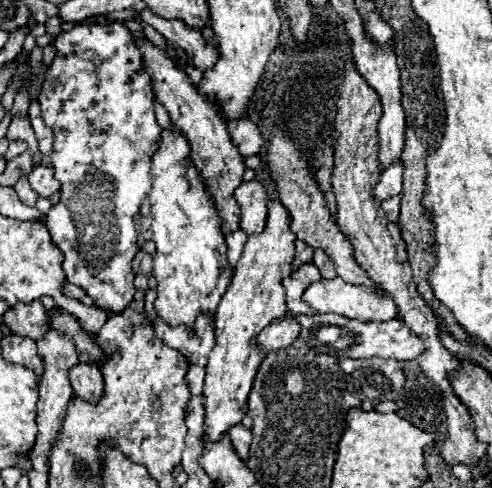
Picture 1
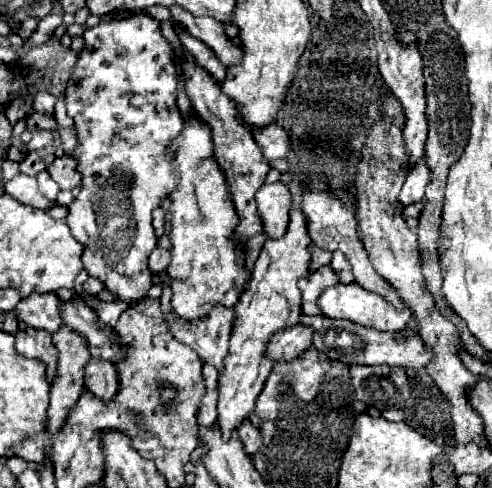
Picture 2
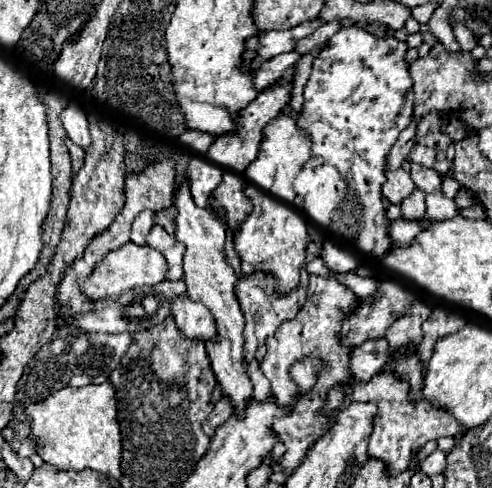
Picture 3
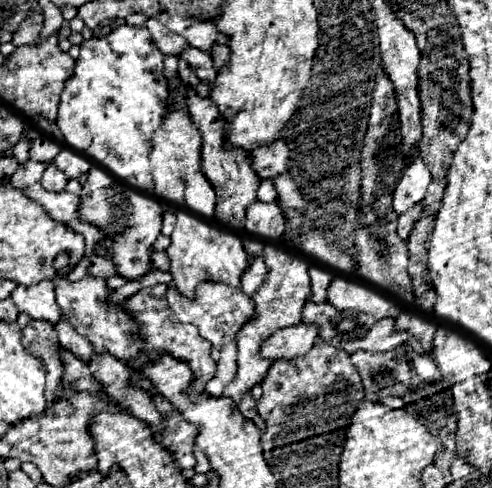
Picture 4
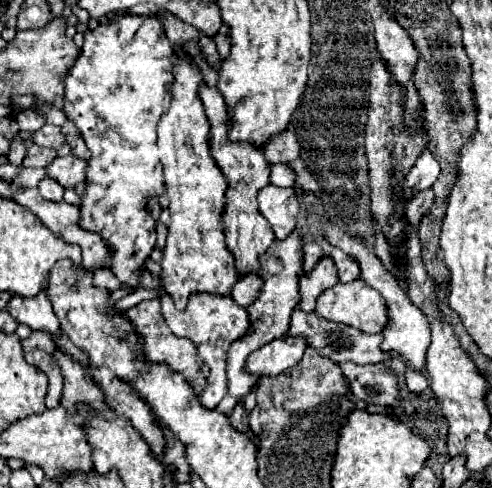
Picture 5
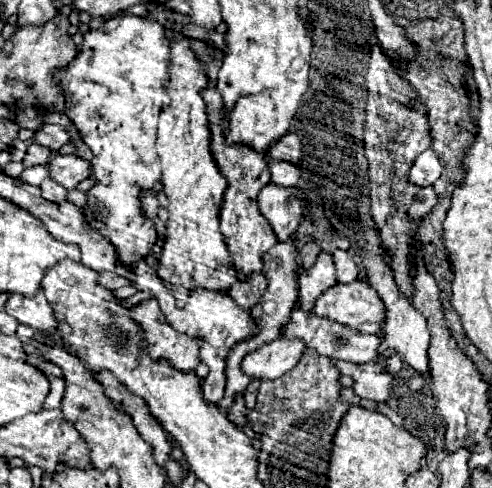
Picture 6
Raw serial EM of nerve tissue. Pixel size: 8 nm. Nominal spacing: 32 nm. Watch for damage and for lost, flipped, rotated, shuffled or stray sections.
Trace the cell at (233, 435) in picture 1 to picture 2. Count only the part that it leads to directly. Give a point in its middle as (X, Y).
(248, 432)

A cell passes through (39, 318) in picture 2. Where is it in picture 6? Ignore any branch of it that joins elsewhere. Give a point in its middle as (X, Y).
(36, 311)

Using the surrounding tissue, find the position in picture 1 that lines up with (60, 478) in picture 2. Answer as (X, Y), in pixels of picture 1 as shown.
(53, 485)

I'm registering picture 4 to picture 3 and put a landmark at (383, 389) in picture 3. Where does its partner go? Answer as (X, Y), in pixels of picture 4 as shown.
(88, 405)

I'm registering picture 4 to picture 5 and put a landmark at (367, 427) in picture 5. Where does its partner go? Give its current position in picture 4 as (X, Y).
(373, 417)

